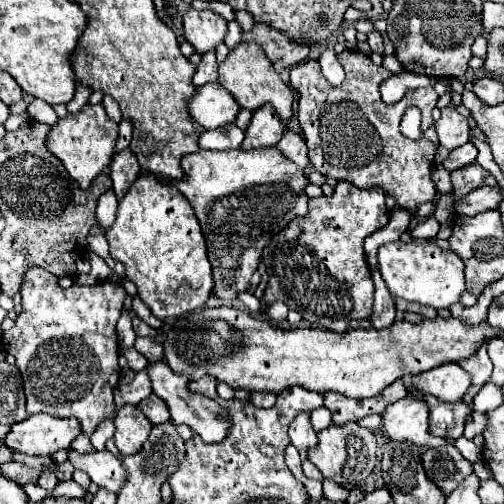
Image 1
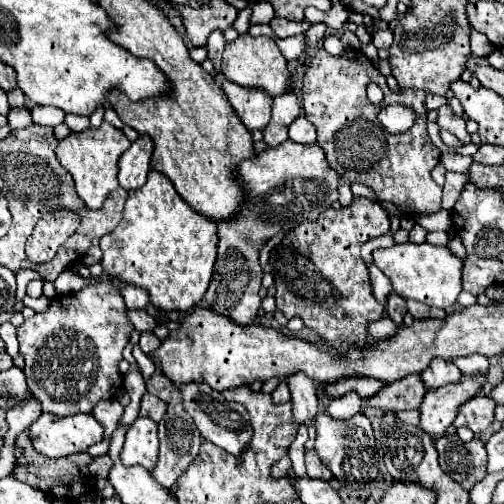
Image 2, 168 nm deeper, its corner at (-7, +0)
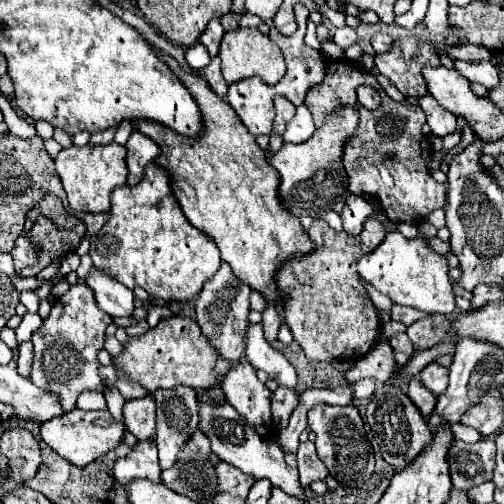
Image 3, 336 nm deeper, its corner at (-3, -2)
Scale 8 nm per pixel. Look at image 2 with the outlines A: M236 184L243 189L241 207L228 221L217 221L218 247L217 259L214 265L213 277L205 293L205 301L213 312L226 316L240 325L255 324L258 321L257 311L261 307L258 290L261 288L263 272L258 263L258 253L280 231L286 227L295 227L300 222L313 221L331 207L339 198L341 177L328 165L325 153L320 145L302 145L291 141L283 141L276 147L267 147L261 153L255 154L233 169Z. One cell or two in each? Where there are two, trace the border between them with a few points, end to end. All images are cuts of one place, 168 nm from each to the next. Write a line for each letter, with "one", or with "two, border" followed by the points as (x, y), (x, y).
A: one

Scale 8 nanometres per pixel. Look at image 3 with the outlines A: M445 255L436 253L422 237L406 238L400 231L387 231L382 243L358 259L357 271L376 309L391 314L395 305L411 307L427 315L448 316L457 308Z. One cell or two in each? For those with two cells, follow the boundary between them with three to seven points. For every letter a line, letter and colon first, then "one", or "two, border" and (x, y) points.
A: two, border (361, 282), (363, 280), (368, 282), (394, 303)

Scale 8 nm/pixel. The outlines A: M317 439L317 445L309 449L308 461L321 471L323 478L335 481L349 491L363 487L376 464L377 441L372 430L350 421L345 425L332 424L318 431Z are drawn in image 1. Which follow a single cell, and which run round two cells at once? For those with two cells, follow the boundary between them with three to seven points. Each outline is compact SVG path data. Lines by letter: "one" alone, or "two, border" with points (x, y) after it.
A: one

